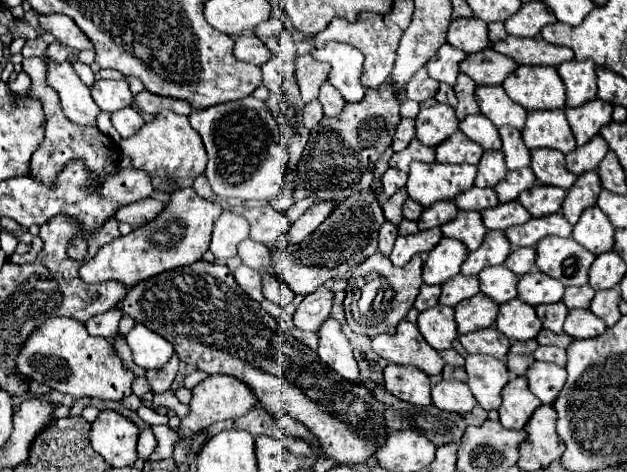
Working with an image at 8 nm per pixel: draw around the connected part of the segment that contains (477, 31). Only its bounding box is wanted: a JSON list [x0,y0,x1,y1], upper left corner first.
[448,17,490,53]

